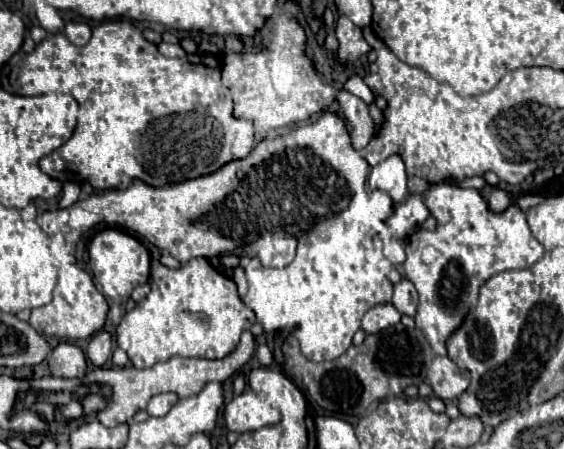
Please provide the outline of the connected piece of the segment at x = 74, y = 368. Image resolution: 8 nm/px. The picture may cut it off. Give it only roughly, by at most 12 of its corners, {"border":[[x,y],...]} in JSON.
{"border":[[66,341],[48,357],[54,377],[84,377],[82,349]]}

